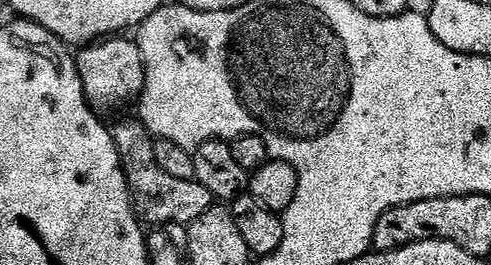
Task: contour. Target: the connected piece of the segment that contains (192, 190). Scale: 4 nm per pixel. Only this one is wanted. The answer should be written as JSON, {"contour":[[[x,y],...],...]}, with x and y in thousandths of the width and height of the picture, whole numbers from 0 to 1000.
{"contour":[[[279,445],[230,468],[228,506],[248,611],[248,649],[257,657],[257,691],[265,702],[265,747],[273,792],[291,845],[375,842],[383,849],[399,834],[399,819],[413,811],[426,781],[438,777],[440,747],[415,698],[397,687],[395,675],[348,668],[344,653],[334,653],[334,638],[326,638],[305,491]]]}

